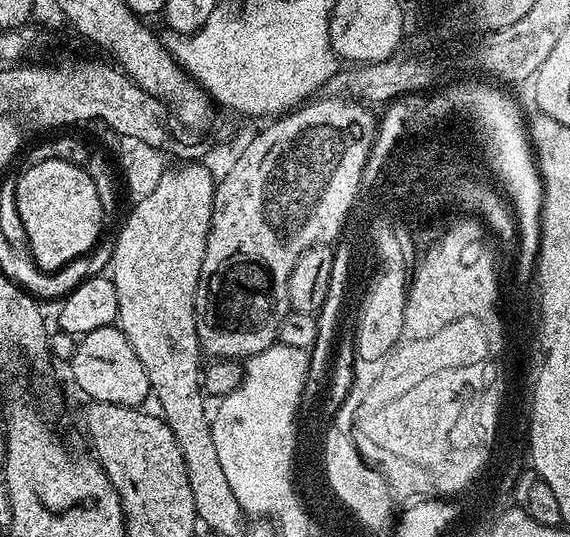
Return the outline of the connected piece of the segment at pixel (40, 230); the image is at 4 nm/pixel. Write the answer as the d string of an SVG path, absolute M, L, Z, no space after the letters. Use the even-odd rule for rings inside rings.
M43 160L37 164L29 163L28 169L21 176L15 177L16 181L16 211L15 219L24 227L23 239L28 249L32 251L32 257L36 259L37 267L45 272L53 272L74 259L78 259L85 253L92 251L101 239L100 220L105 219L104 211L100 208L98 190L86 174L84 168L76 164L62 162L61 160Z

